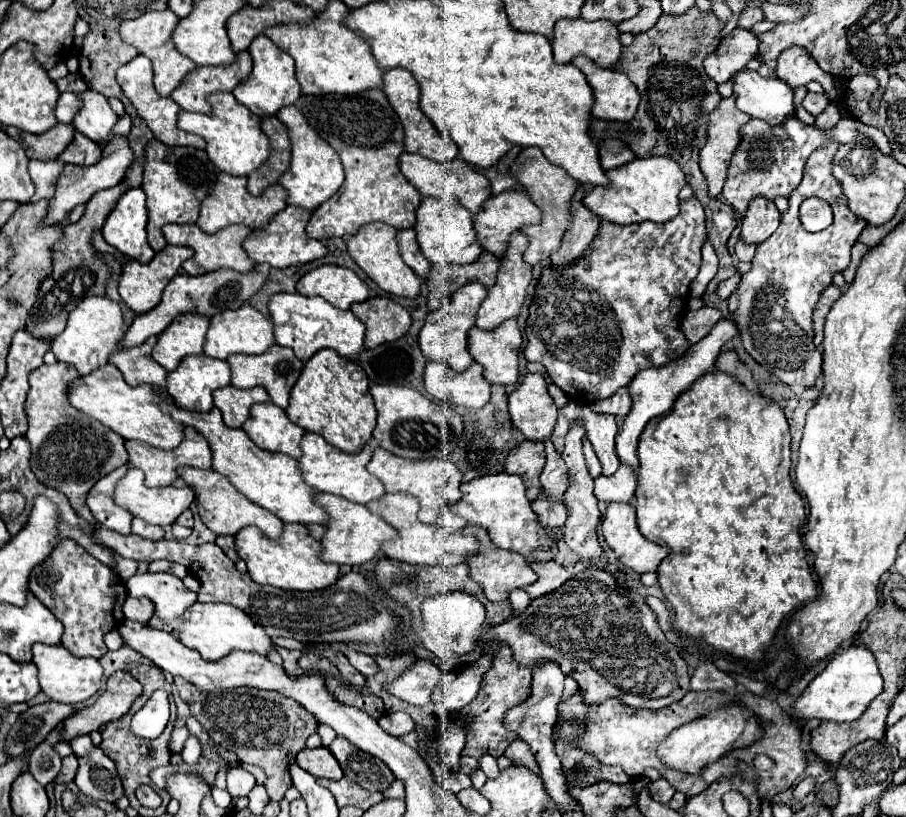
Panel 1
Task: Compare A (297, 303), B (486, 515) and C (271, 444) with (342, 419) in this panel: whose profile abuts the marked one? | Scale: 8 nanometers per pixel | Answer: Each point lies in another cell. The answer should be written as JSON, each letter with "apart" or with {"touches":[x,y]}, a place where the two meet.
{"A":{"touches":[332,349]},"B":"apart","C":{"touches":[293,421]}}

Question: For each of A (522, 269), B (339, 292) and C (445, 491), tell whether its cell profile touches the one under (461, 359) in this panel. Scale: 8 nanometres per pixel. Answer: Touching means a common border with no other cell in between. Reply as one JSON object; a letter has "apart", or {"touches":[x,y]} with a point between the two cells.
{"A":{"touches":[480,306]},"B":"apart","C":"apart"}

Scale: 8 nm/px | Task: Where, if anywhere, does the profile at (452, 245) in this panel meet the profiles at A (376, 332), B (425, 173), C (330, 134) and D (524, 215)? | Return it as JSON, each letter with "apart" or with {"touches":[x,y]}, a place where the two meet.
{"A":"apart","B":{"touches":[454,197]},"C":{"touches":[416,212]},"D":{"touches":[477,233]}}

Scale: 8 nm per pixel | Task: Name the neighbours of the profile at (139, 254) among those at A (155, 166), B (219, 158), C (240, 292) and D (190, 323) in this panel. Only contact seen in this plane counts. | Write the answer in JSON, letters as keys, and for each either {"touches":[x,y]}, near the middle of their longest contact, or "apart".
{"A":{"touches":[148,220]},"B":"apart","C":"apart","D":"apart"}

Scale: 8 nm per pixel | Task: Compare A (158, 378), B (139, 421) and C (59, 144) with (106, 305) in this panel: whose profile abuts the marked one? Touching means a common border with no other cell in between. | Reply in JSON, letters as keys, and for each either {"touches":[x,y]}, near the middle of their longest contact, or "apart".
{"A":{"touches":[110,355]},"B":{"touches":[94,369]},"C":"apart"}

